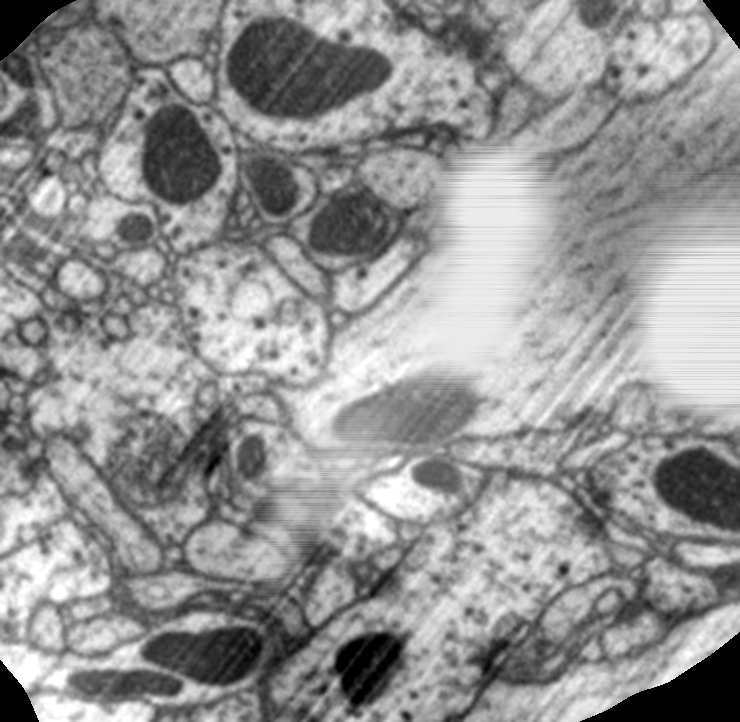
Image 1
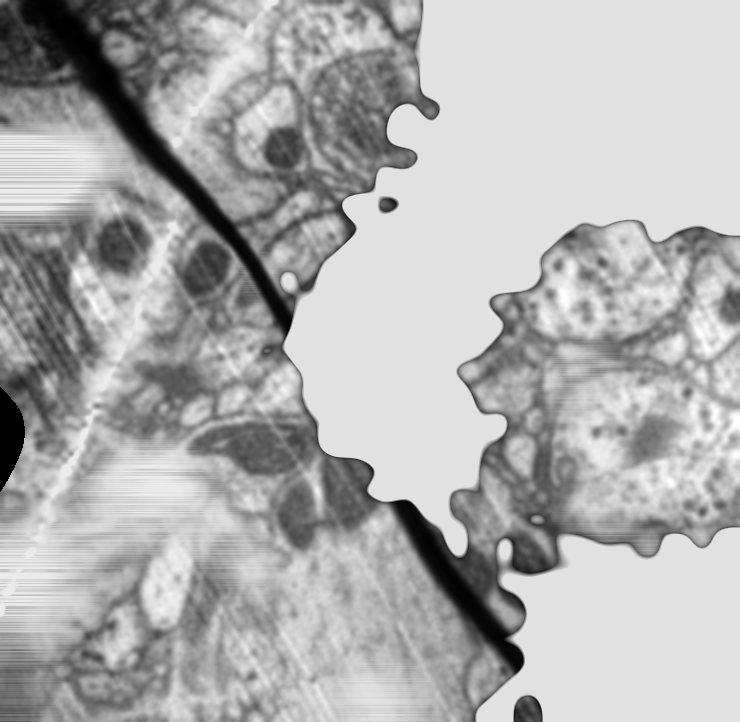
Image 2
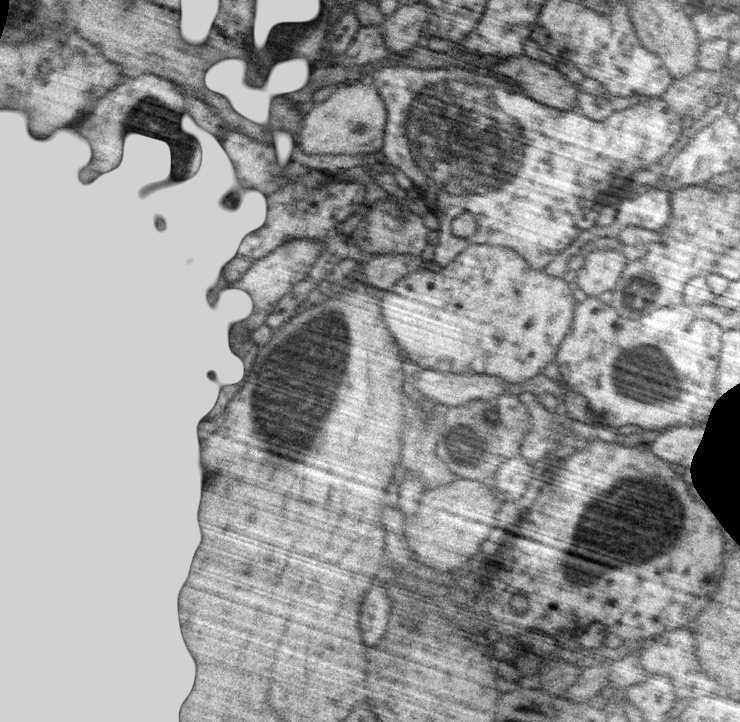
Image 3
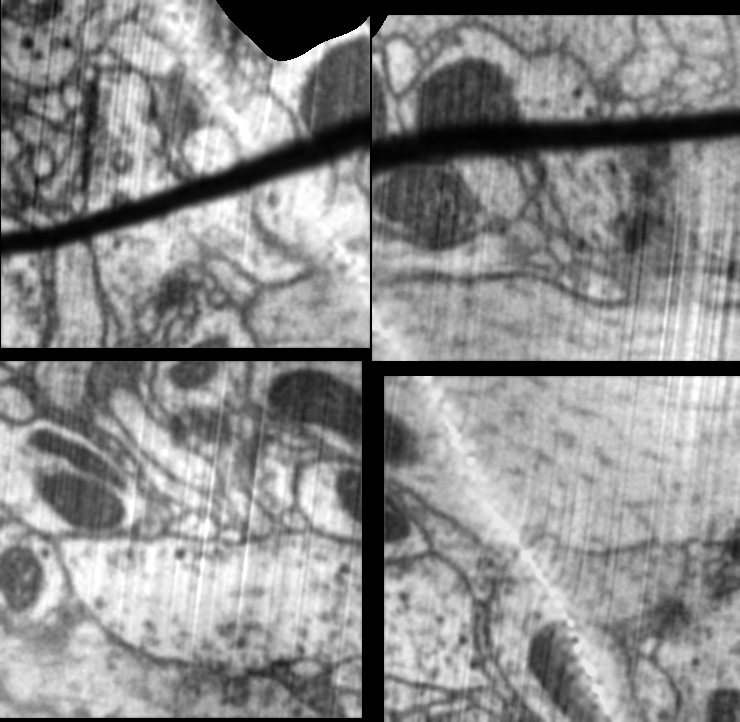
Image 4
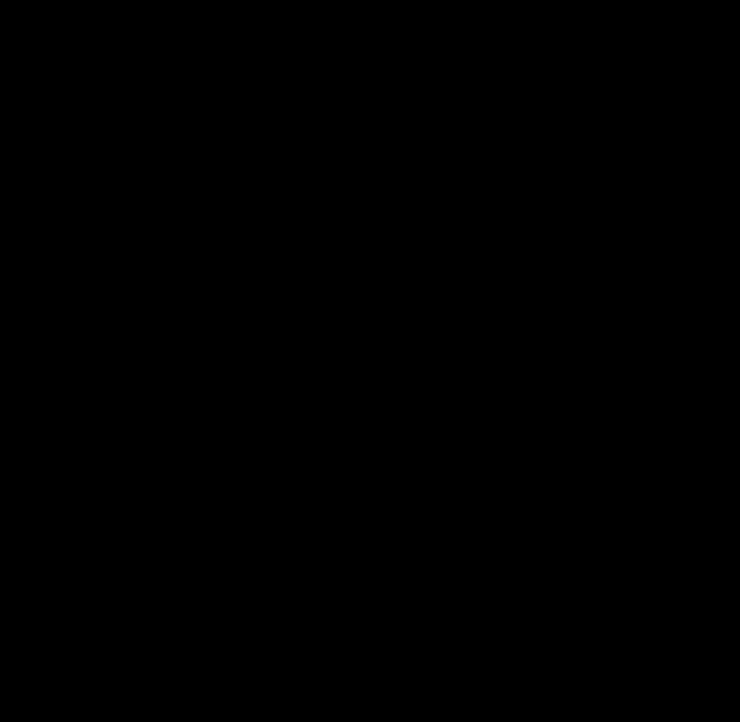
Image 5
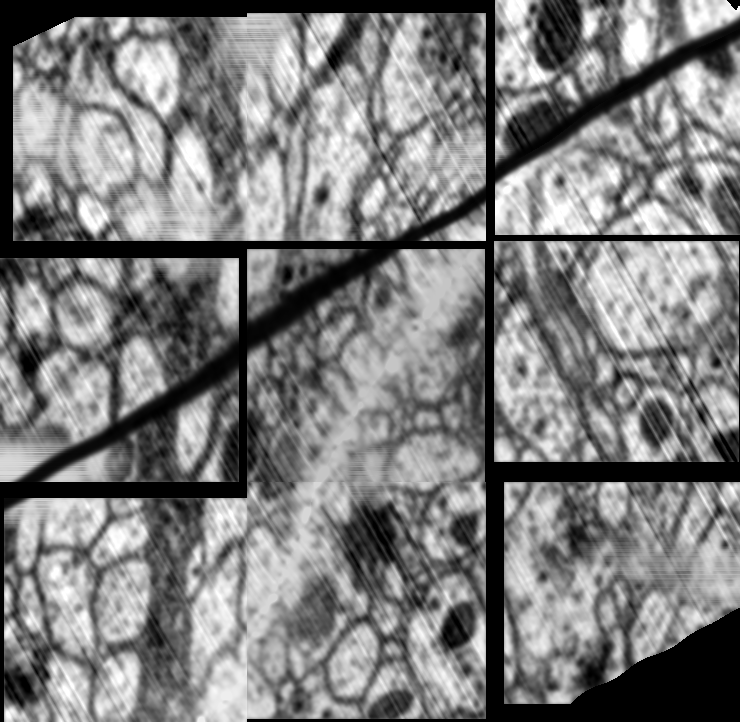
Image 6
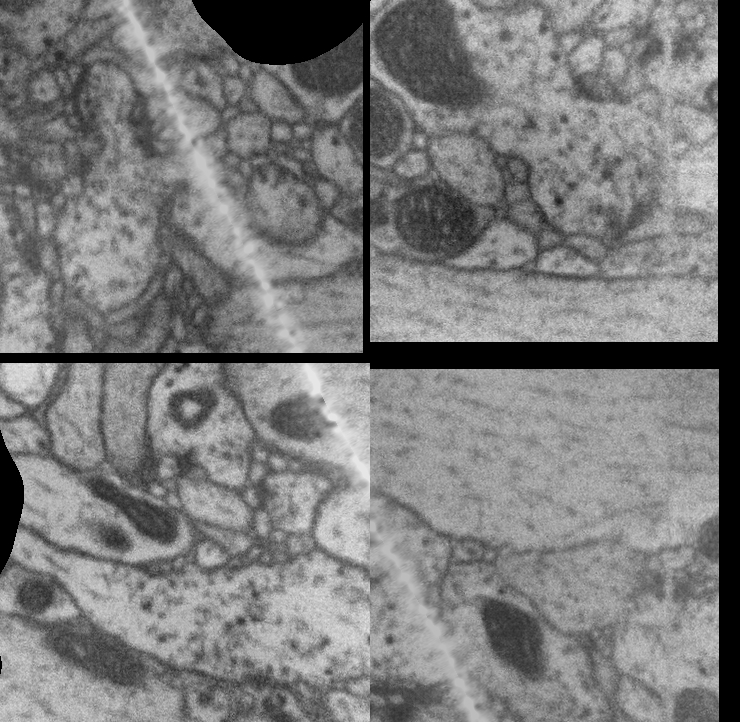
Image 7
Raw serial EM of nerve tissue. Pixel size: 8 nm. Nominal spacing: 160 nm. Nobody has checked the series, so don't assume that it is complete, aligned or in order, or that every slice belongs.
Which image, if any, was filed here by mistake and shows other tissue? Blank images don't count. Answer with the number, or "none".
6

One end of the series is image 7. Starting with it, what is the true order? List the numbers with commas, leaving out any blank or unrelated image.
7, 4, 1, 3, 2

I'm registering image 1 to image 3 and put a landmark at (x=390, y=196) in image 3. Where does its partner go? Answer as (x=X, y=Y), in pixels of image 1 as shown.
(x=243, y=468)

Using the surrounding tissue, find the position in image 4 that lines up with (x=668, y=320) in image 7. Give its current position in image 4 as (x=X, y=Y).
(x=689, y=346)

